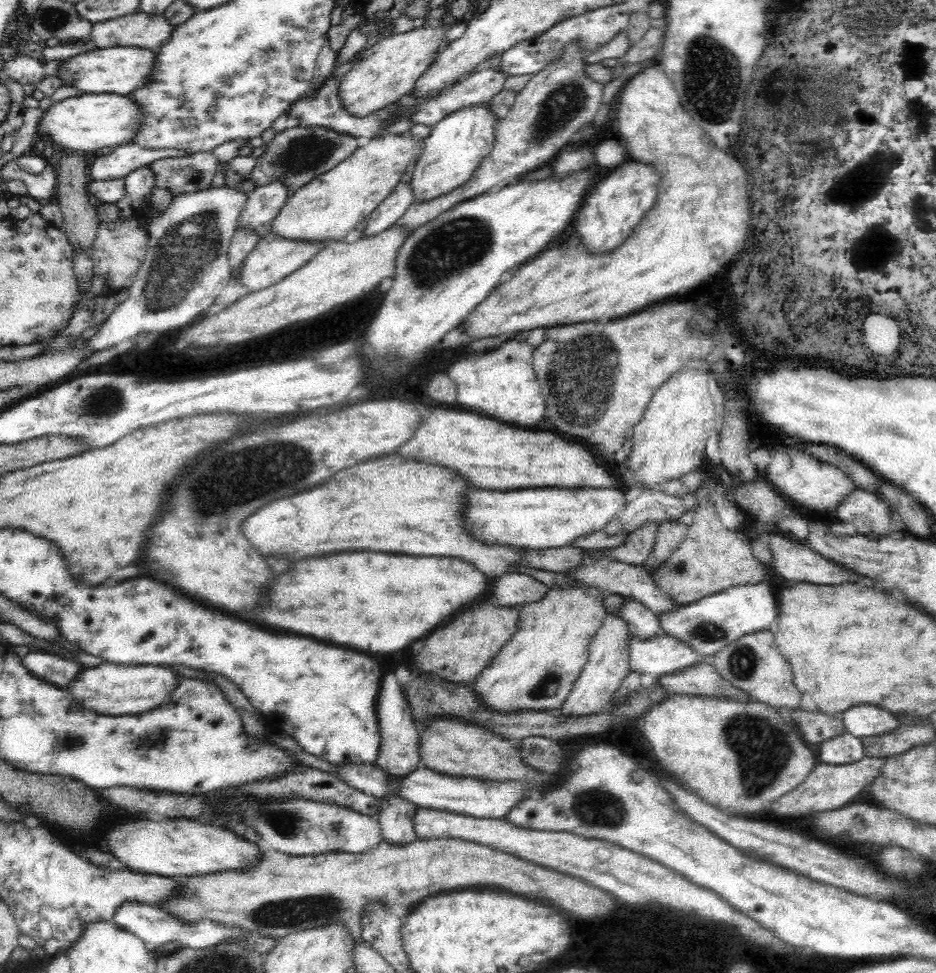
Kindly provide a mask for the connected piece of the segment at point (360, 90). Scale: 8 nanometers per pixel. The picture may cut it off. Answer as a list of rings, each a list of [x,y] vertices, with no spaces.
[[[446,18],[440,22],[412,25],[404,33],[395,31],[390,37],[381,38],[368,49],[352,70],[343,76],[338,92],[343,106],[353,116],[362,118],[409,94],[422,74],[434,65],[437,57],[451,44],[448,32],[457,22]]]

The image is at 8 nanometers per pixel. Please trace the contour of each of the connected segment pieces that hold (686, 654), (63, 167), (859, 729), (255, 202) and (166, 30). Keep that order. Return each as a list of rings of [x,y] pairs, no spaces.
[[[665,634],[647,639],[628,635],[627,651],[629,672],[637,672],[646,681],[709,661]]]
[[[64,151],[67,155],[63,156],[58,162],[56,170],[57,196],[55,201],[59,206],[63,225],[61,231],[67,236],[67,242],[73,252],[85,252],[87,257],[92,259],[94,252],[94,240],[96,238],[98,226],[101,224],[97,217],[95,203],[88,196],[89,179],[86,169],[86,153]]]
[[[858,704],[843,712],[843,727],[856,738],[892,733],[900,724],[890,711],[868,704]]]
[[[281,182],[254,188],[236,219],[235,230],[251,230],[258,238],[264,238],[272,232],[274,218],[284,208],[287,198],[288,191]]]
[[[134,11],[94,23],[89,37],[95,49],[131,47],[158,52],[160,44],[168,40],[173,28],[163,15]]]

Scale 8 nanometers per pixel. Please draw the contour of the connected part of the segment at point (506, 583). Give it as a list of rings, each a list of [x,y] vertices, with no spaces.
[[[521,573],[508,574],[492,581],[494,586],[490,598],[497,606],[519,608],[524,604],[540,602],[549,589],[533,577]]]

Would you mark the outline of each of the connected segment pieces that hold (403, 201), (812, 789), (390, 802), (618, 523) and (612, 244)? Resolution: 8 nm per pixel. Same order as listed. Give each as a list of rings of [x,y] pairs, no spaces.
[[[409,175],[398,184],[399,186],[393,191],[393,194],[385,198],[384,202],[381,202],[380,206],[368,216],[367,225],[361,234],[363,238],[378,236],[393,227],[404,216],[406,210],[412,206],[415,200],[408,179]]]
[[[862,757],[854,764],[832,766],[818,762],[808,778],[794,790],[774,800],[766,812],[772,812],[778,818],[798,818],[812,812],[826,812],[848,807],[854,798],[872,784],[880,772],[884,758]]]
[[[388,796],[381,800],[382,812],[378,820],[382,829],[383,842],[390,846],[406,846],[417,840],[412,828],[411,816],[416,806],[401,798]]]
[[[644,485],[640,496],[628,502],[620,516],[610,520],[605,527],[604,534],[607,537],[618,536],[618,534],[630,535],[647,525],[678,520],[686,509],[695,509],[693,494],[688,494],[678,500],[658,489]]]
[[[629,160],[615,167],[614,172],[606,176],[594,190],[588,192],[584,204],[574,216],[574,228],[582,235],[582,241],[590,252],[608,252],[626,240],[634,227],[652,211],[658,198],[658,182],[660,173],[656,167],[648,163]]]

